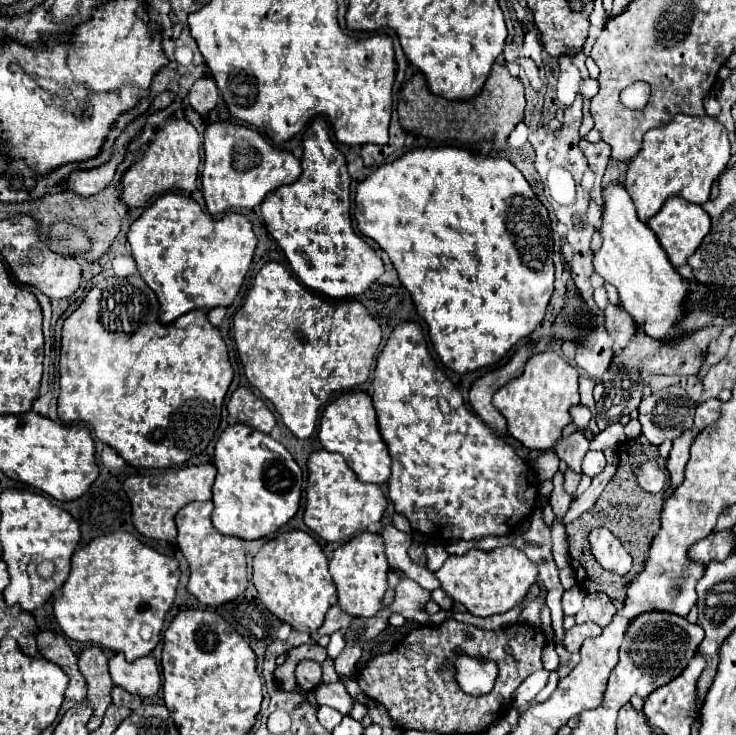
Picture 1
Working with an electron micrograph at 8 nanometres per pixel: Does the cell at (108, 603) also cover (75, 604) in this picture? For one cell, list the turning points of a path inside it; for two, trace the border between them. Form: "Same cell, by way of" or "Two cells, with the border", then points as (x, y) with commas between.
Same cell, by way of (89, 603)

